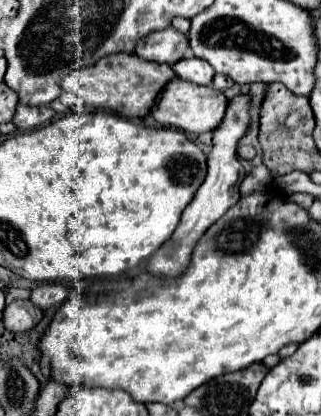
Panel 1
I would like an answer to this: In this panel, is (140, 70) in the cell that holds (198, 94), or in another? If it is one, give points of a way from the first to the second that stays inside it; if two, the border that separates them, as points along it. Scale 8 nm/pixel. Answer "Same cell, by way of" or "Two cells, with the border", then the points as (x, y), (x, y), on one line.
Two cells, with the border (149, 115), (151, 107), (155, 104), (158, 94), (165, 88), (165, 85), (167, 85), (169, 81), (172, 81), (176, 76)

